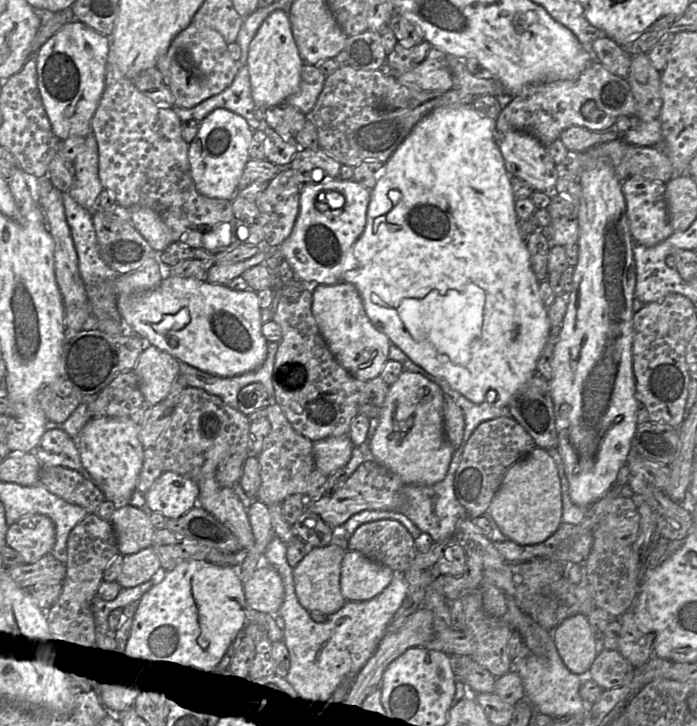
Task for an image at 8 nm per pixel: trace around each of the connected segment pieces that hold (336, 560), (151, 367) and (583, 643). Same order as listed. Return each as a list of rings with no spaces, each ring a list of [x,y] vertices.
[[[334,544],[324,547],[308,547],[304,558],[293,568],[297,599],[308,612],[321,612],[329,616],[340,610],[346,603],[340,588],[341,564],[345,553],[344,549]]]
[[[146,344],[134,372],[145,400],[154,406],[162,402],[179,376],[179,364],[175,357]]]
[[[576,614],[566,618],[552,631],[552,638],[564,665],[574,674],[586,675],[599,652],[587,617]]]

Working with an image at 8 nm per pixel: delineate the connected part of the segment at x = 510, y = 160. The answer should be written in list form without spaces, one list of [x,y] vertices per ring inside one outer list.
[[[522,131],[498,135],[498,147],[510,176],[526,181],[534,190],[554,191],[559,175],[546,148],[535,137]]]

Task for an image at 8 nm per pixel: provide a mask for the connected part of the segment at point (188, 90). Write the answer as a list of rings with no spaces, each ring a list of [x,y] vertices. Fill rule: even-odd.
[[[191,23],[177,34],[155,67],[161,72],[170,90],[175,107],[189,109],[227,89],[242,67],[229,56],[228,44],[220,33],[206,26]]]

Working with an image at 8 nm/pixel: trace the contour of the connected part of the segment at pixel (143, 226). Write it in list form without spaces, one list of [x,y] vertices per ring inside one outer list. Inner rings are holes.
[[[149,208],[129,209],[131,224],[156,252],[162,252],[173,240],[170,228],[161,217]]]

